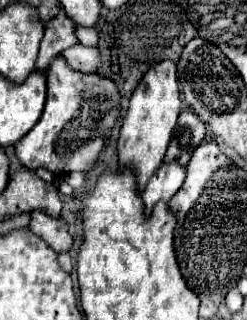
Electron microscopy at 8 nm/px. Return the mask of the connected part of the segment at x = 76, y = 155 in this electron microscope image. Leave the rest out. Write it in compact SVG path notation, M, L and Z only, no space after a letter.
M58 55L46 73L46 105L38 123L18 141L16 157L26 169L44 167L54 175L94 169L120 115L120 91L116 83L98 73L74 71Z

